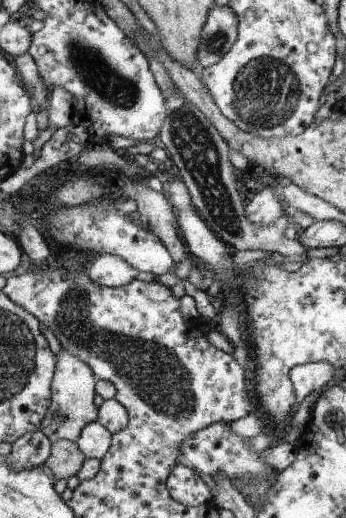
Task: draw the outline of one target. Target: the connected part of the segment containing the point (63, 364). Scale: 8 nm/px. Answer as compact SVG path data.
M62 349L62 353L57 357L52 387L52 405L47 417L44 417L41 429L50 437L53 443L60 439L78 442L82 429L88 423L98 421L99 408L94 403L94 397L97 394L96 377L94 377L96 373L82 357L78 357L76 353L70 353L68 349Z

